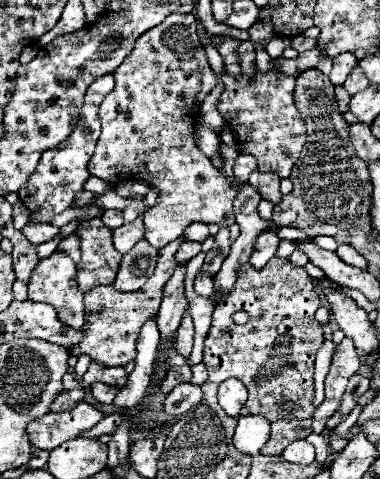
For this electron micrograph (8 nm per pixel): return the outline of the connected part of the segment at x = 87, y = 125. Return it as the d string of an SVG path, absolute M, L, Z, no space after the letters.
M105 74L105 76L97 78L97 80L87 88L85 104L83 104L83 108L81 108L81 116L79 116L79 120L77 120L77 124L75 124L71 136L69 136L63 144L59 144L59 146L55 146L55 148L51 148L51 150L47 150L47 152L43 152L43 156L41 156L41 160L39 160L39 166L37 166L35 172L31 174L31 180L27 180L27 184L19 190L21 202L29 208L29 224L41 224L41 222L51 224L51 220L53 220L57 214L61 214L63 210L67 210L67 208L75 202L75 196L77 196L79 192L83 192L83 186L85 186L87 178L91 176L89 170L87 170L87 162L89 162L89 158L91 158L91 154L93 154L93 150L95 150L95 144L97 144L97 140L99 140L99 132L101 132L101 124L99 124L99 114L97 114L97 110L99 110L101 100L103 100L111 90L113 90L113 74Z

